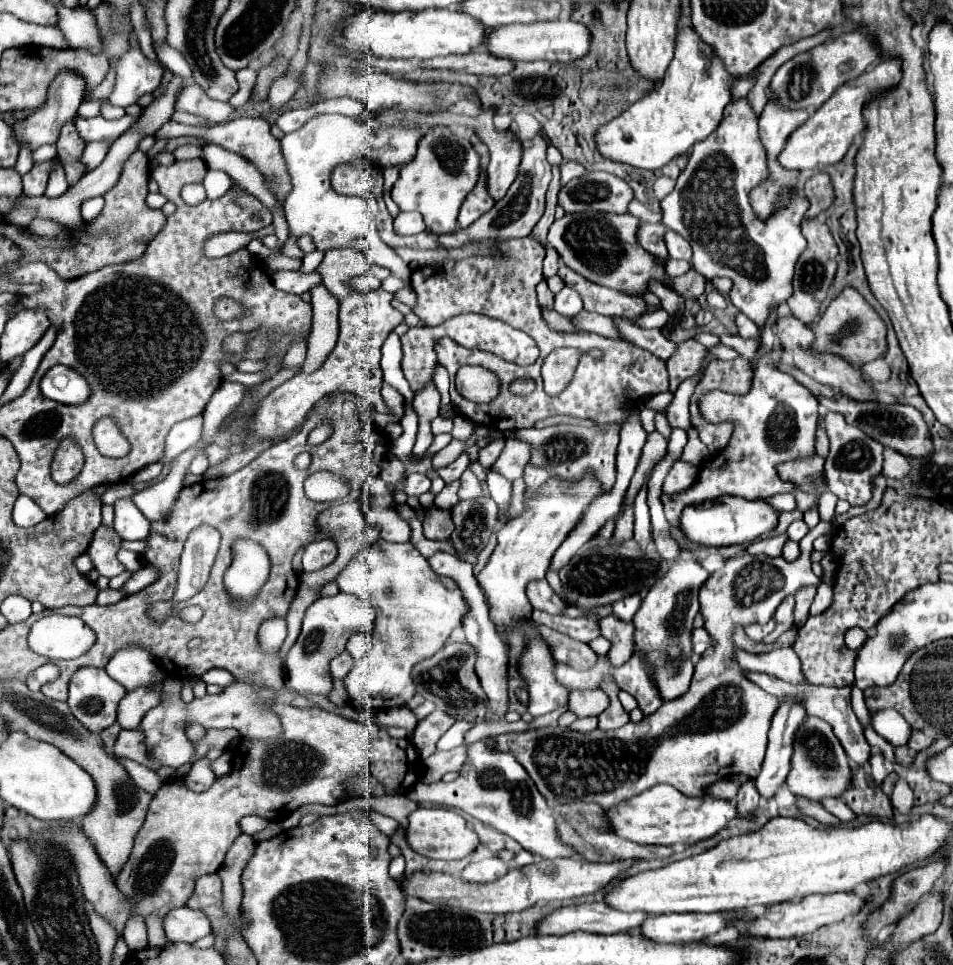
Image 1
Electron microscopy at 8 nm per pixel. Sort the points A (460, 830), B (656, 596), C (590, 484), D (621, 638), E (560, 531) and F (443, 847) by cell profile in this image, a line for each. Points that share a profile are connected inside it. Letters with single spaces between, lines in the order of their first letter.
A F
B
C E
D

